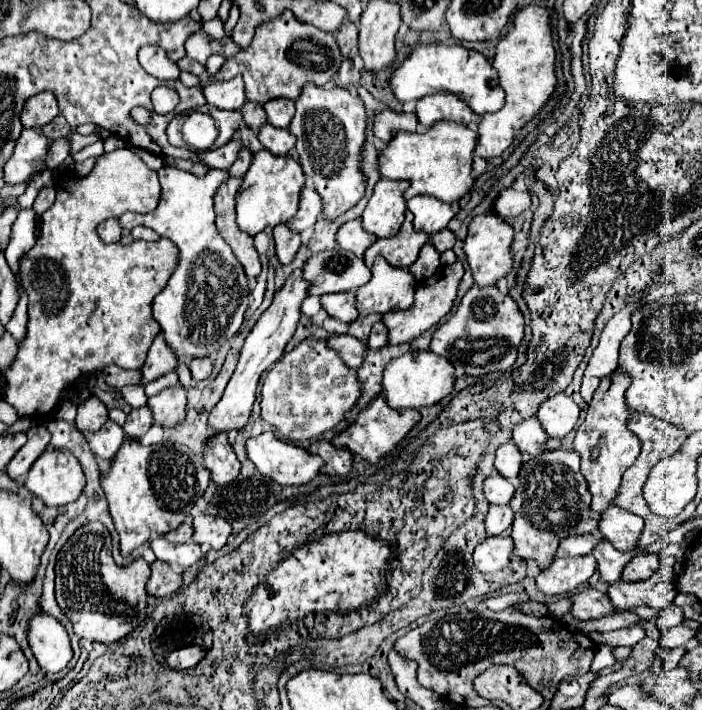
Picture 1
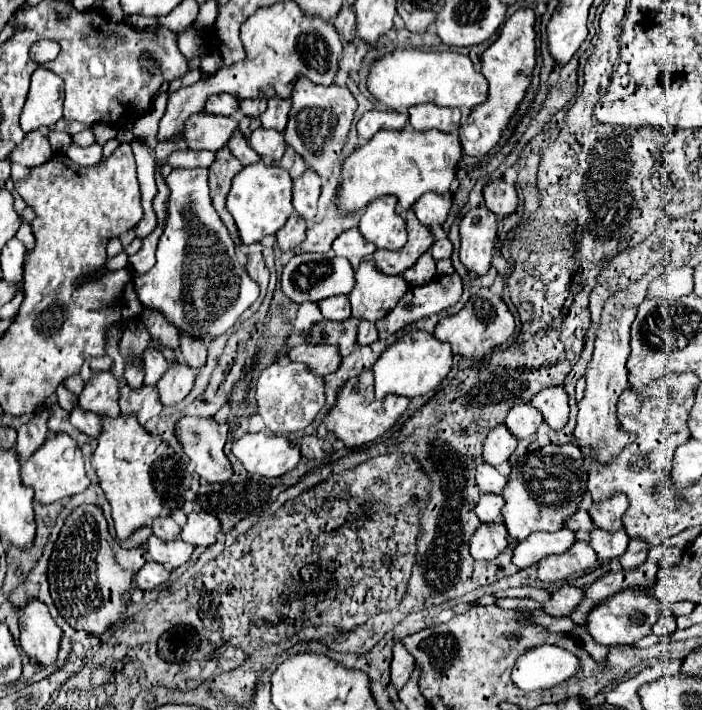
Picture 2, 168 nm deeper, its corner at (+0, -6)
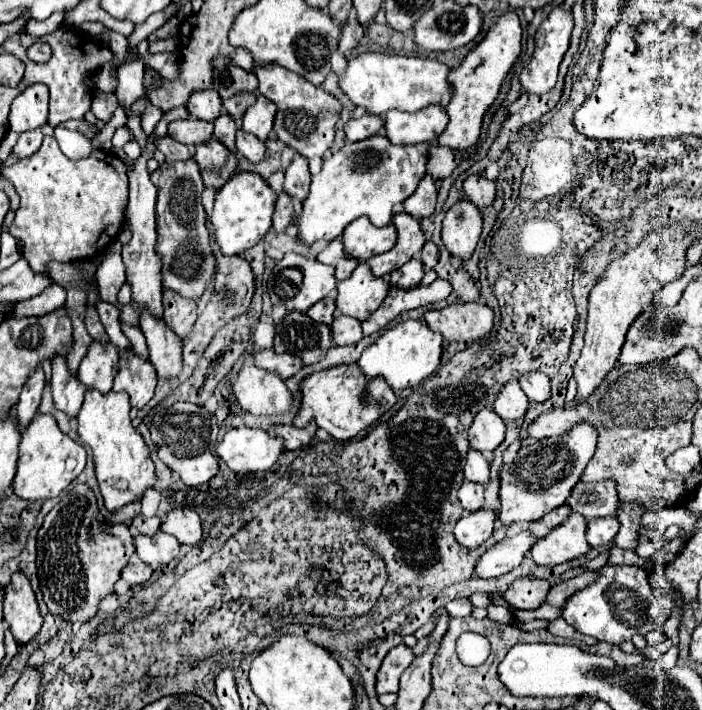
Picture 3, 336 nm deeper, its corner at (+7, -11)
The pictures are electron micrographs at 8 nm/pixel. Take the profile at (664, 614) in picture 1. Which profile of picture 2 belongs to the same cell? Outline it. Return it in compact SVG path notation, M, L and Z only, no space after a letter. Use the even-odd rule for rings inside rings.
M662 615L658 619L658 623L654 624L652 633L660 637L668 637L674 629L676 629L676 619L672 615Z

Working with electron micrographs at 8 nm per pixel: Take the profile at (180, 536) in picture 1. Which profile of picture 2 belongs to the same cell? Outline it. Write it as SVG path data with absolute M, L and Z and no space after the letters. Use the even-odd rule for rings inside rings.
M156 519L156 521L152 521L152 531L156 537L170 541L180 535L180 525L172 519Z

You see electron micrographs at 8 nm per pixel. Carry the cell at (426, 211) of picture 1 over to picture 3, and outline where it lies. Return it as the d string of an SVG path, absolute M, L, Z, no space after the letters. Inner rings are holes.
M429 174L421 180L417 190L403 202L405 212L411 214L415 220L423 220L431 216L435 212L435 204L437 204L437 188Z

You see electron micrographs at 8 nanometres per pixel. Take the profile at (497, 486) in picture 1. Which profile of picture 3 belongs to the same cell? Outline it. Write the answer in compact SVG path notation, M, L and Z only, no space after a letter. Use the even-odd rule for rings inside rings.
M469 450L467 464L465 464L463 472L465 472L465 480L469 480L469 482L477 482L477 484L489 482L489 464L481 452Z

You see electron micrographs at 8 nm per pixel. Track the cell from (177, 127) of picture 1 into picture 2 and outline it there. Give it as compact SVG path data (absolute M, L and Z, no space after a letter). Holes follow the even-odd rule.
M202 111L186 119L182 137L190 149L218 151L228 143L236 127L238 127L238 121L232 117L208 115Z

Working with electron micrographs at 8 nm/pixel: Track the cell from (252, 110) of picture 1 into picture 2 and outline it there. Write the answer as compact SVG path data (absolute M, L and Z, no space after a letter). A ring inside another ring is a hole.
M256 97L256 99L240 99L240 111L250 117L258 117L266 109L266 99Z

